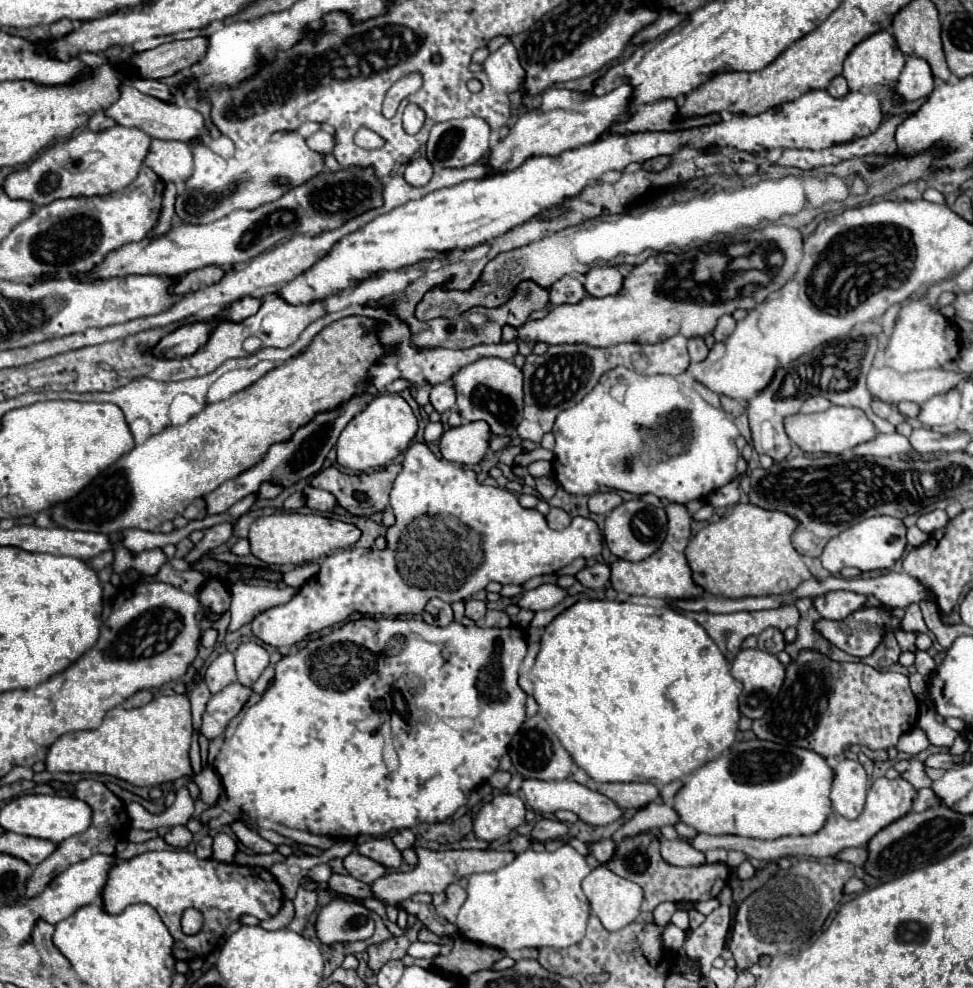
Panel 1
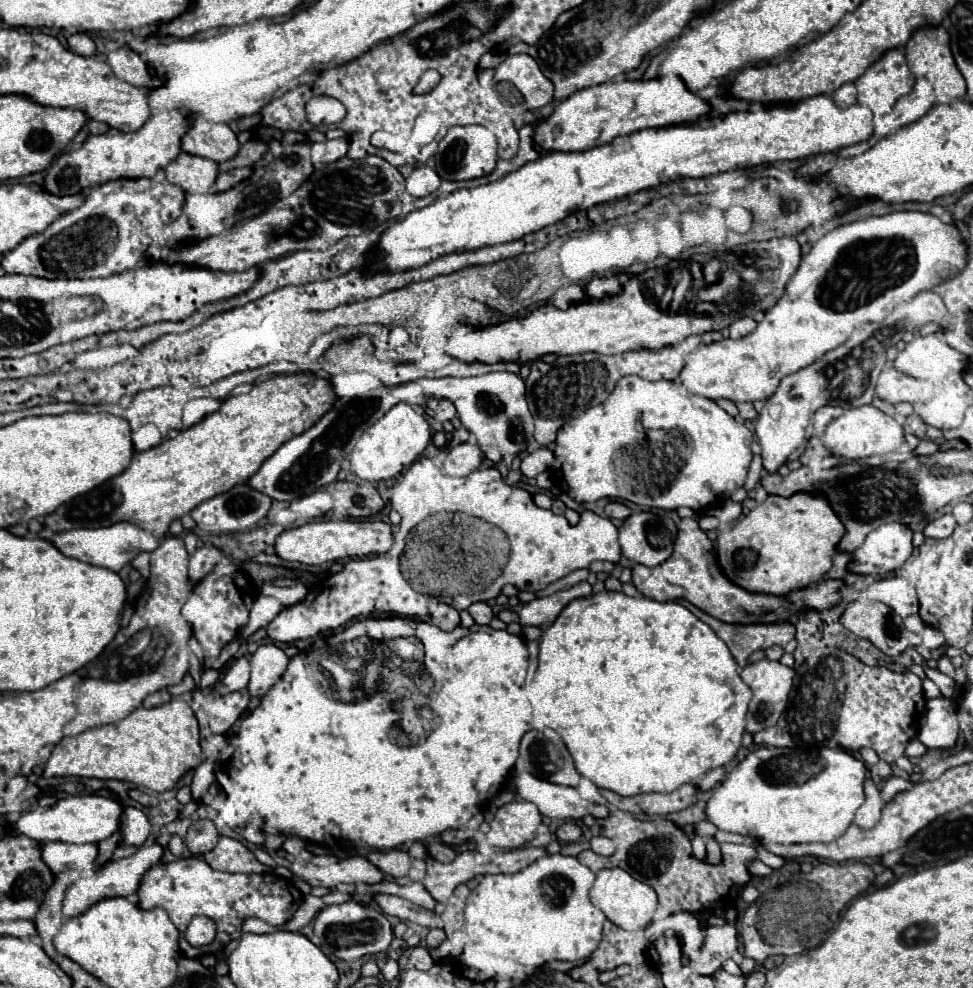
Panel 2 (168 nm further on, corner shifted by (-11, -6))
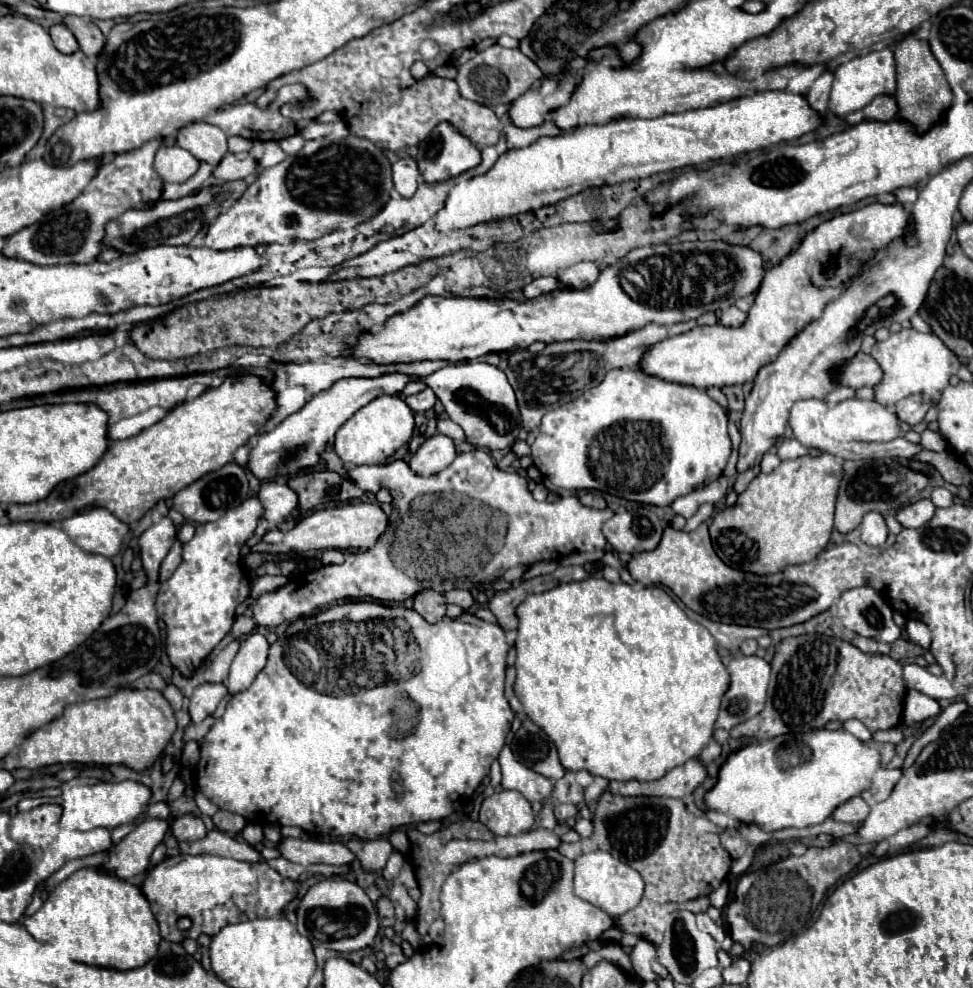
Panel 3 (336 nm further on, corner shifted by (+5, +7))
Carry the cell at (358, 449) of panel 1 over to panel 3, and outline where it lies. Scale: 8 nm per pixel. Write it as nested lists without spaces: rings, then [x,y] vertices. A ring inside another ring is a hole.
[[[378,396],[364,408],[360,408],[350,420],[346,420],[336,432],[334,450],[346,466],[384,464],[402,446],[410,442],[414,434],[414,414],[400,396]]]

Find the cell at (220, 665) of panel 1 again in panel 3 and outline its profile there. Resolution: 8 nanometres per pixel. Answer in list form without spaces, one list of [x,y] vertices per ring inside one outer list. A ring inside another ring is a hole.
[[[232,640],[224,650],[220,650],[216,654],[216,658],[208,664],[210,672],[212,672],[212,682],[224,682],[228,678],[228,670],[230,670],[230,664],[234,660],[234,656],[238,654],[238,648],[240,648],[240,642],[238,640]]]

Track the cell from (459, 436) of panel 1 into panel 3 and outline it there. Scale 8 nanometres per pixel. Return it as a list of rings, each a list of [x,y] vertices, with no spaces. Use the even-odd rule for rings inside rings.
[[[434,434],[426,438],[424,444],[412,454],[412,458],[408,460],[408,466],[414,474],[432,476],[444,470],[446,466],[450,466],[454,458],[456,458],[454,442],[448,436]]]

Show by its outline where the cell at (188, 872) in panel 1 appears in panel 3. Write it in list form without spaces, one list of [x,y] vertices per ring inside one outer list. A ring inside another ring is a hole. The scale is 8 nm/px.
[[[200,854],[200,856],[184,856],[178,864],[168,864],[168,860],[164,860],[156,868],[152,868],[152,872],[142,884],[142,892],[148,898],[148,902],[154,906],[154,918],[160,926],[160,936],[168,942],[182,942],[184,938],[196,940],[200,934],[216,936],[228,924],[246,922],[252,918],[280,916],[284,908],[298,896],[298,882],[290,878],[282,878],[266,862],[238,862],[224,856]],[[182,916],[192,920],[192,926],[188,930],[176,928],[176,922]]]

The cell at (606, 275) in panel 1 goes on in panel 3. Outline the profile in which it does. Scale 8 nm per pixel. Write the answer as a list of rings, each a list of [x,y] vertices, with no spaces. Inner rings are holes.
[[[580,262],[580,264],[574,264],[566,270],[562,270],[556,278],[566,288],[584,288],[584,286],[592,286],[592,282],[596,282],[598,274],[600,274],[600,270],[596,268],[594,262]]]

